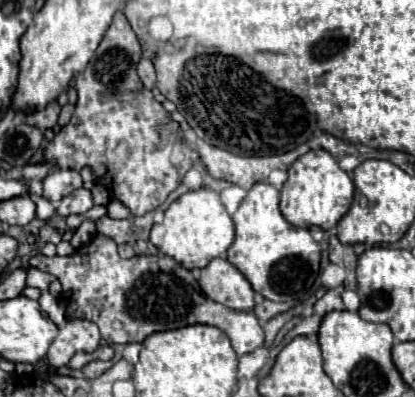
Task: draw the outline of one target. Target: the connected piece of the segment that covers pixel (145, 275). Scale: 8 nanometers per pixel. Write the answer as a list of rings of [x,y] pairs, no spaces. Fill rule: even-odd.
[[[95,235],[93,243],[87,243],[79,247],[73,255],[67,257],[45,257],[45,255],[35,255],[31,259],[31,265],[55,275],[61,285],[63,285],[63,307],[65,307],[65,317],[67,319],[89,319],[97,323],[101,337],[107,343],[141,343],[145,337],[157,331],[167,331],[167,329],[179,329],[187,325],[213,325],[219,327],[231,341],[233,349],[237,355],[251,353],[259,347],[263,347],[263,329],[255,317],[253,311],[235,311],[229,309],[221,303],[211,301],[205,297],[191,275],[191,271],[183,269],[175,259],[159,253],[159,255],[135,255],[131,259],[121,259],[117,253],[117,243],[105,235]]]

